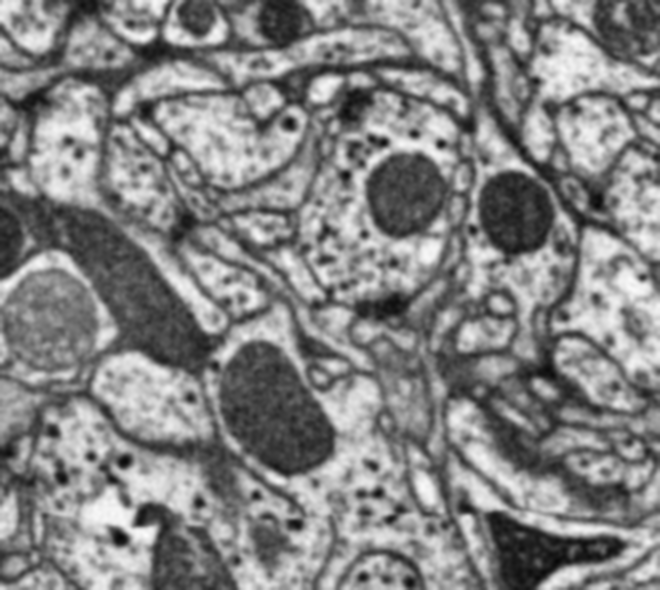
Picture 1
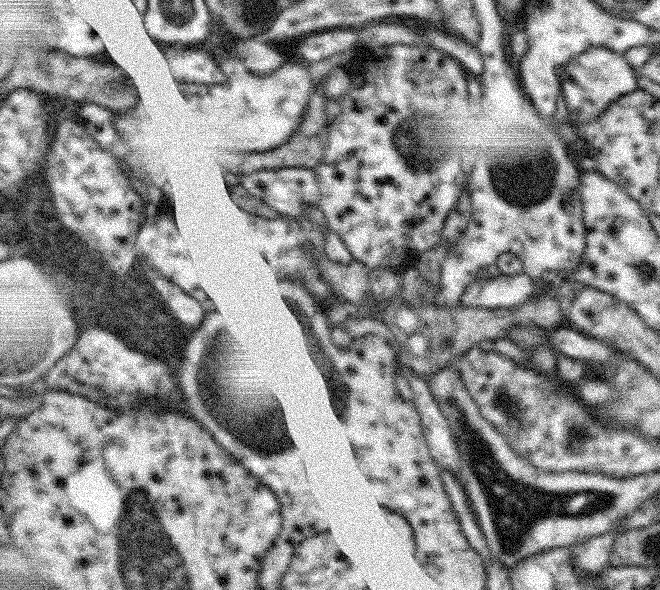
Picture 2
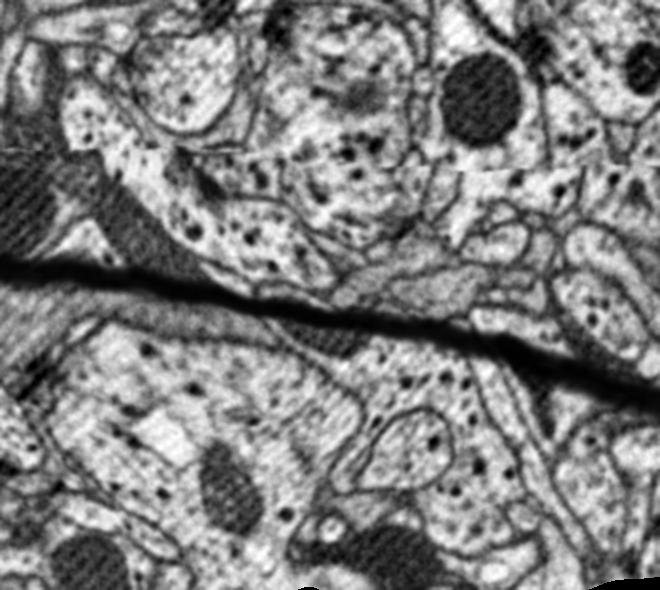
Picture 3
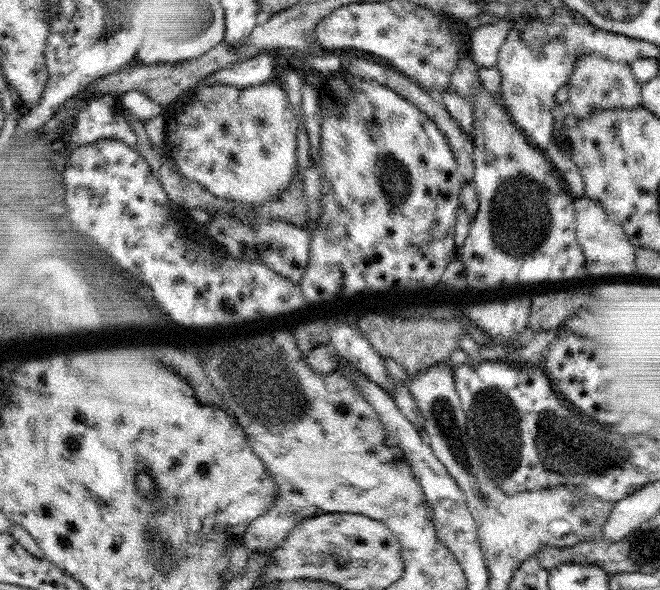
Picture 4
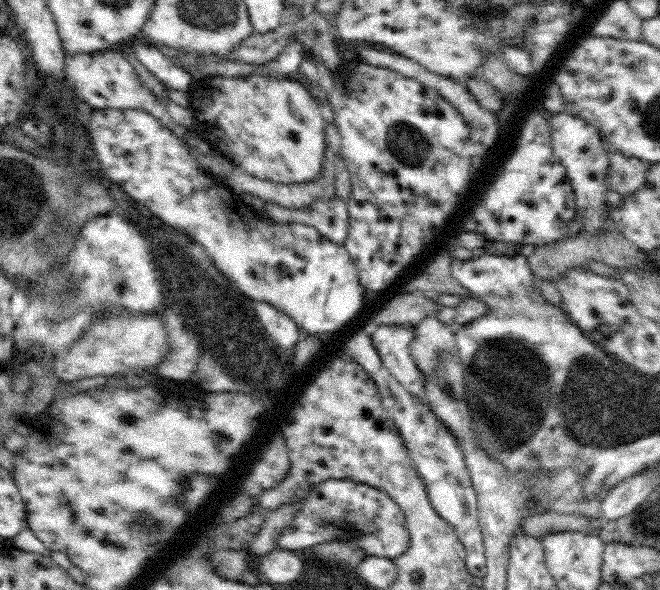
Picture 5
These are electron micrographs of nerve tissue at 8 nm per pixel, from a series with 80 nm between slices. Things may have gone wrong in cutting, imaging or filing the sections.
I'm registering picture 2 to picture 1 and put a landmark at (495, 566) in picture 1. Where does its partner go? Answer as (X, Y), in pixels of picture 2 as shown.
(487, 518)

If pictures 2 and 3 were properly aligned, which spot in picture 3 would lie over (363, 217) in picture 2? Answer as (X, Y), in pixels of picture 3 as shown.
(332, 194)

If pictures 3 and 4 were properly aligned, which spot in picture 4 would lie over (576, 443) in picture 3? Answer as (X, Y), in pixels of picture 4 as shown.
(524, 569)

